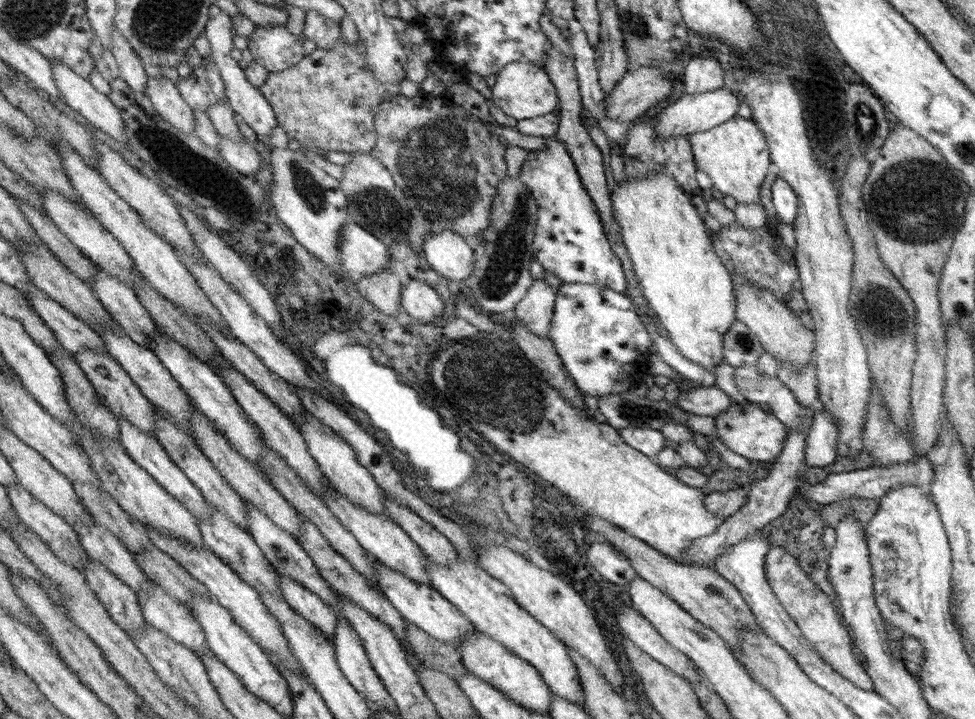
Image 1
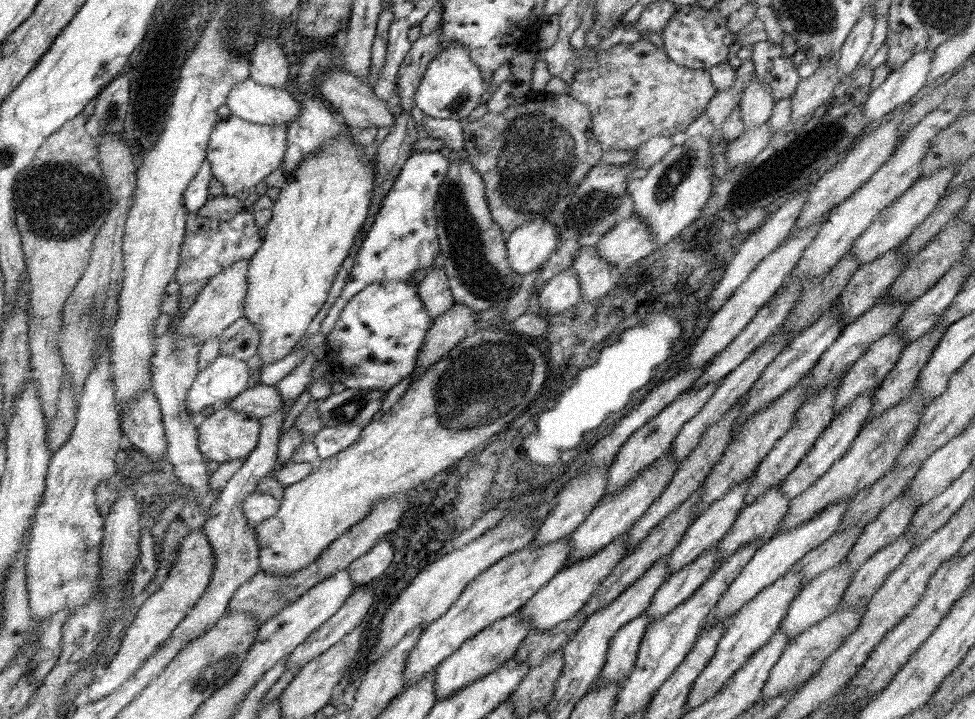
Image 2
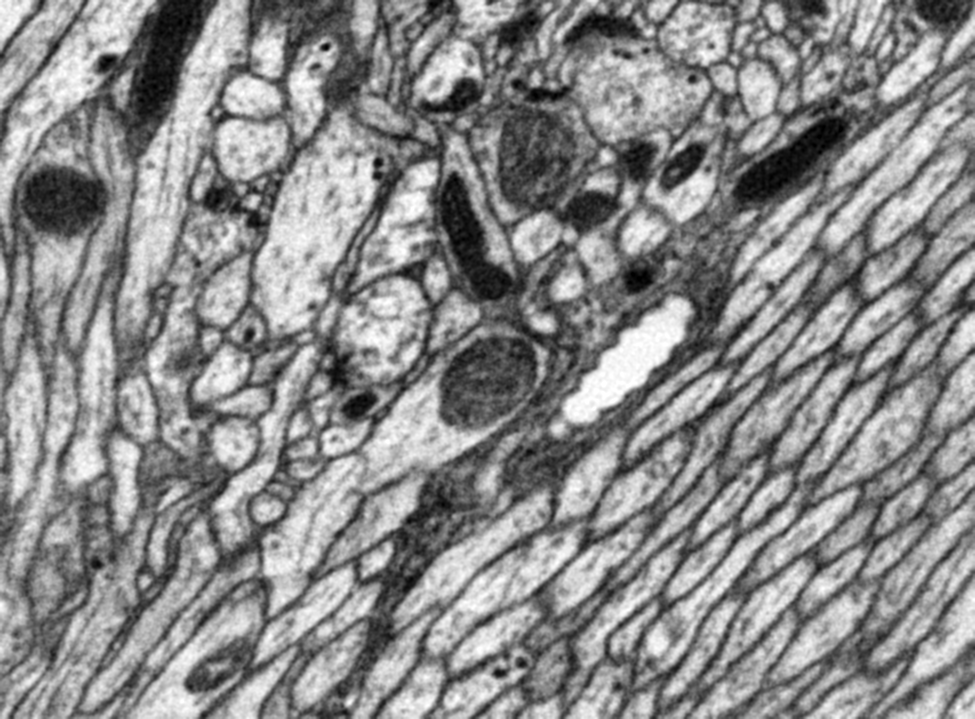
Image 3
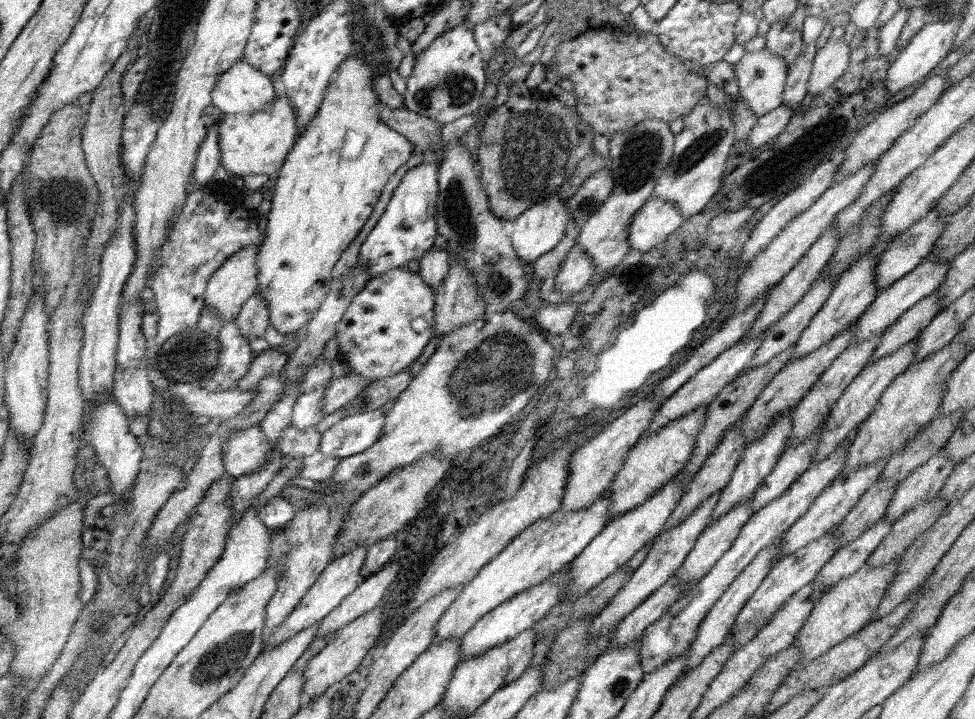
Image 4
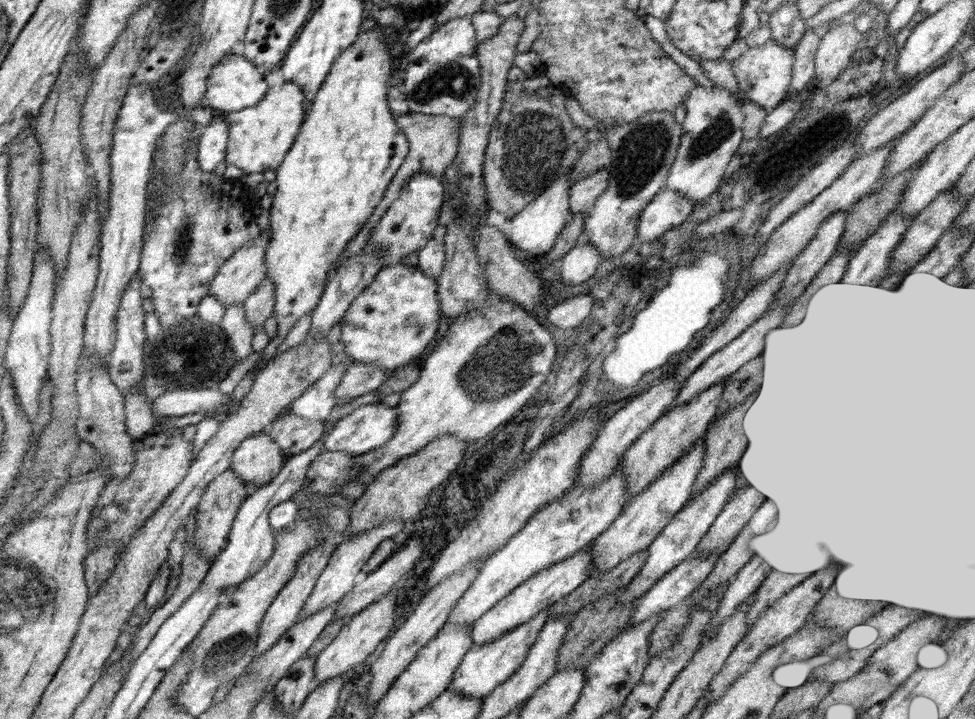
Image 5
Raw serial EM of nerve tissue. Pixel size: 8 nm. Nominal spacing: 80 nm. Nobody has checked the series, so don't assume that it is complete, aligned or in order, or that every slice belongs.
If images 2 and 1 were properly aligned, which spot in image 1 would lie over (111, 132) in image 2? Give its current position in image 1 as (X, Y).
(863, 132)

